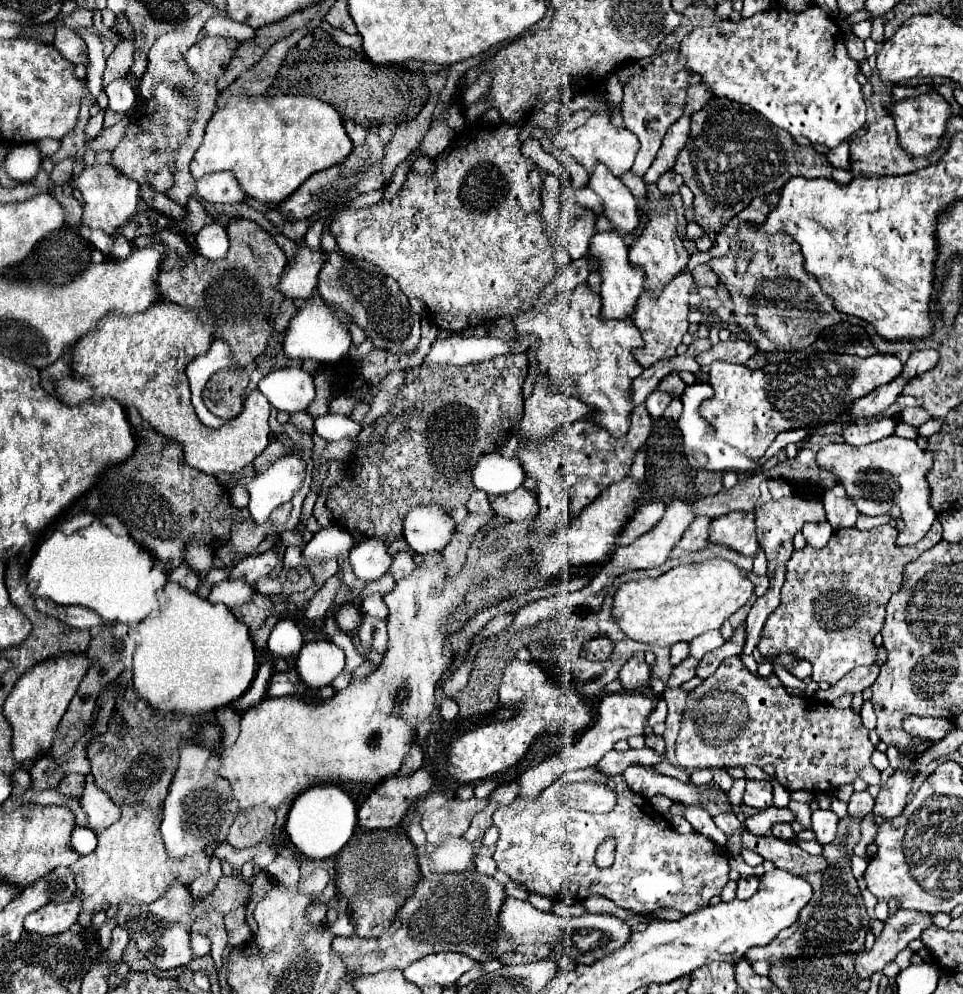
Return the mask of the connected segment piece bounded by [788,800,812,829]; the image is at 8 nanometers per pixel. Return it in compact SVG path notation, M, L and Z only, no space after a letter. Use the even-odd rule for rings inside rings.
M792 800L788 808L796 814L798 822L800 822L805 829L810 829L810 816L812 816L810 804L806 804L806 802L794 802L794 800Z

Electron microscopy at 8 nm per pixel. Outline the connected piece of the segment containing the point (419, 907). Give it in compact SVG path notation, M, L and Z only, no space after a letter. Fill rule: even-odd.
M478 872L450 874L438 884L420 880L414 896L398 912L400 928L396 932L384 934L380 938L334 938L332 952L340 954L350 976L376 974L388 968L404 970L404 966L418 958L448 950L468 954L478 962L488 962L496 958L496 948L514 946L512 940L498 932L498 914L504 898L504 886L498 884L492 876Z

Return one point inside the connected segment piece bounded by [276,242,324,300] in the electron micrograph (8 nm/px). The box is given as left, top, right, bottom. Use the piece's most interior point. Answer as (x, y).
(301, 276)

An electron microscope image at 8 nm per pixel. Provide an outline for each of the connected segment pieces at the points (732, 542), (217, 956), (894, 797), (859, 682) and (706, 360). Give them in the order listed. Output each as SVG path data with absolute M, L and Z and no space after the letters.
M732 512L710 522L708 542L736 550L744 556L754 556L758 550L754 512Z
M224 926L213 929L210 934L210 940L212 940L212 958L216 962L216 966L222 966L224 964L224 948L228 946L228 936L226 936L226 929Z
M896 770L896 774L892 778L888 778L888 782L880 788L880 794L874 802L874 816L892 820L898 814L902 814L904 806L906 806L906 794L912 786L914 778L908 774L908 770Z
M874 664L874 666L860 666L860 668L852 670L852 672L848 672L840 682L830 686L826 690L826 696L822 696L822 690L816 690L814 698L820 700L820 702L828 702L830 704L832 700L836 700L836 698L840 698L844 694L854 696L854 694L858 694L864 688L874 684L874 680L878 678L878 670L880 670L878 664Z
M726 340L726 342L718 342L716 346L712 346L710 350L706 350L704 354L696 356L696 362L700 366L710 366L714 360L724 360L724 362L732 362L732 364L744 364L748 358L752 358L756 354L756 346L746 342L746 340Z

